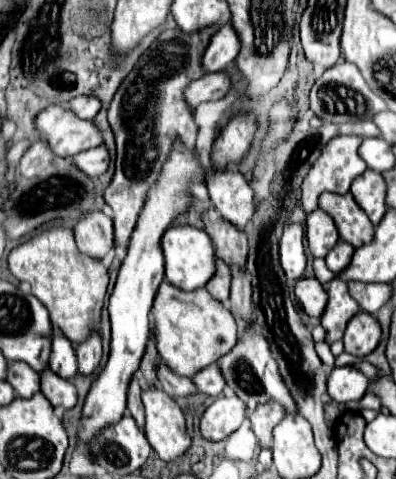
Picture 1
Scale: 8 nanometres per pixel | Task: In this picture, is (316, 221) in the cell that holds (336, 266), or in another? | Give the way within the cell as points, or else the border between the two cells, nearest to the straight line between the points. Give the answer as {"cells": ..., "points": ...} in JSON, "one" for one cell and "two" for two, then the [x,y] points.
{"cells":"two","points":[[325,259],[327,257],[327,254],[337,245],[337,242],[339,242],[340,239]]}

